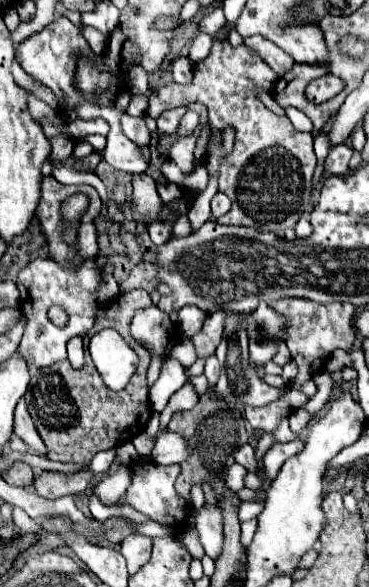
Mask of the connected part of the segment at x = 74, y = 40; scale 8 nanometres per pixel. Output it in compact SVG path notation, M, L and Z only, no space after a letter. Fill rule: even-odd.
M60 16L56 18L48 28L44 28L42 32L30 36L26 42L22 42L16 48L16 60L18 64L36 80L40 80L44 86L48 86L56 96L64 98L66 104L70 106L70 110L76 108L76 104L84 102L84 96L74 88L74 70L76 70L76 62L82 54L88 52L88 44L80 32L78 26L74 26L68 18Z

